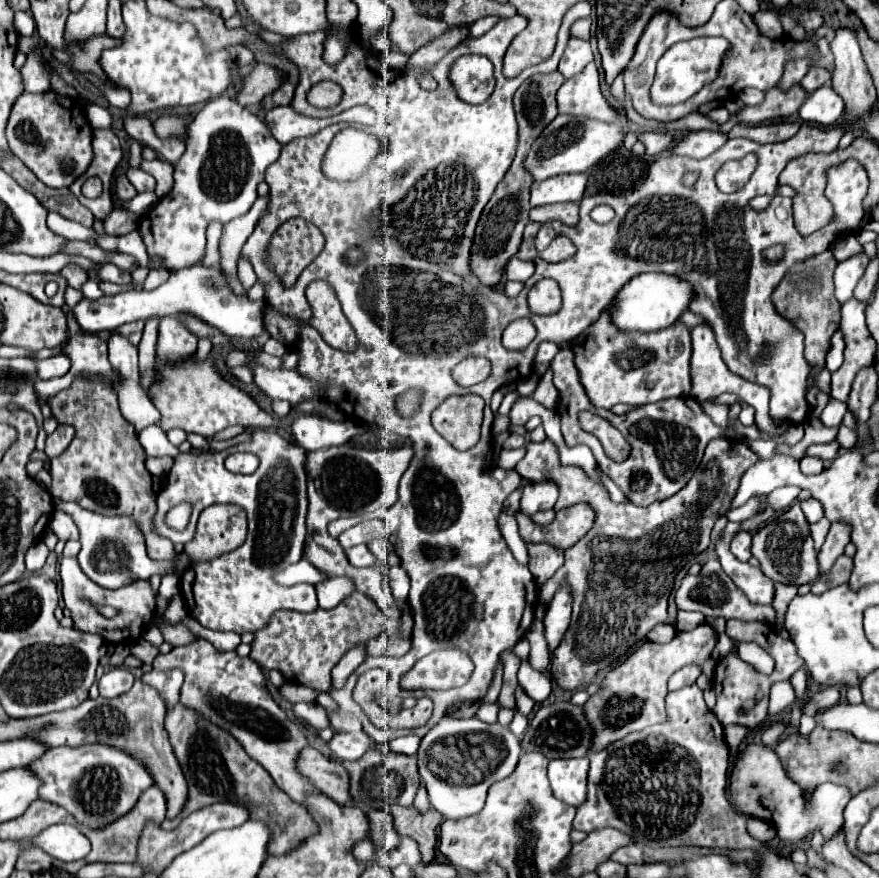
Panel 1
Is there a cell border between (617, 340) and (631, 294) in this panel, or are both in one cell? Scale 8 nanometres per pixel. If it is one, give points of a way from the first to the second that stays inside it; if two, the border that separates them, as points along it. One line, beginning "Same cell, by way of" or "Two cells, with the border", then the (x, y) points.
Two cells, with the border (610, 308), (614, 325), (625, 332), (649, 333), (670, 327)

